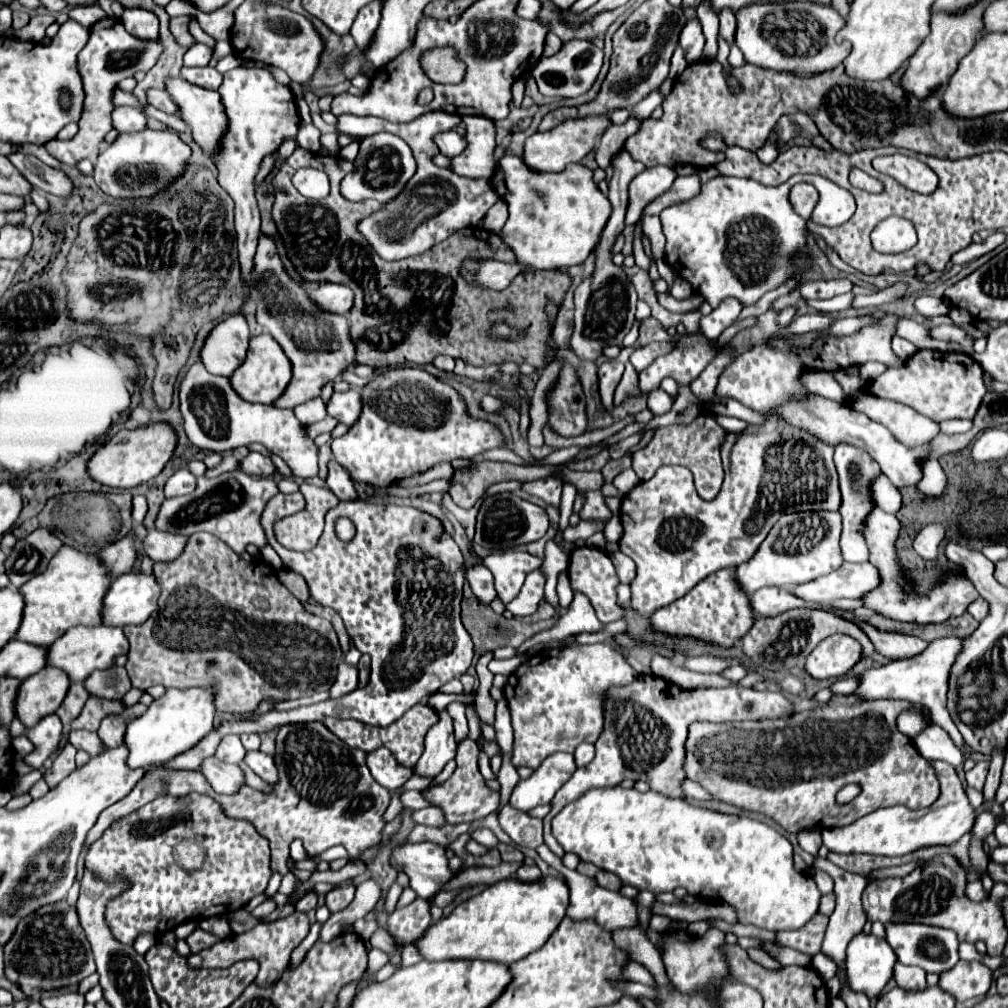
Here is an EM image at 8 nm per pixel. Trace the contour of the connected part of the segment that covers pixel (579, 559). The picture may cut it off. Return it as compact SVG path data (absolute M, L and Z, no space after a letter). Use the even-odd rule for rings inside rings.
M587 546L575 548L571 552L571 560L569 560L569 582L571 582L573 592L581 592L591 600L601 623L607 624L623 618L623 608L617 604L619 578L617 578L613 562L611 562L609 554L605 554L605 550L587 548Z

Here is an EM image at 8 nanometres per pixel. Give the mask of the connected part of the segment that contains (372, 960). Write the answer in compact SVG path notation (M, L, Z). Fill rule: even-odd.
M371 948L371 952L369 952L369 972L377 972L379 968L383 968L385 964L389 962L389 958L387 958L387 954L385 952L381 952L381 950L377 950L377 948Z

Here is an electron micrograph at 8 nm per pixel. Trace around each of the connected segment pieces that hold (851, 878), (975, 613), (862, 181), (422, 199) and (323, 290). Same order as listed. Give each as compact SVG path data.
M819 856L815 860L815 868L825 870L833 878L833 882L835 882L835 896L837 896L837 908L835 908L835 912L829 918L829 926L825 930L825 940L821 944L821 952L837 964L837 970L845 972L845 948L851 942L851 938L857 936L863 930L863 926L867 922L865 910L861 906L861 894L863 894L863 890L867 886L867 878L863 878L859 874L851 874L851 872L847 872L843 868L831 864L829 860L819 858Z
M977 598L971 606L969 606L969 614L975 618L975 620L983 620L985 616L987 616L987 610L989 610L989 606L987 606L987 600L983 600L983 598Z
M853 168L851 170L851 176L849 176L849 180L851 180L851 184L855 186L855 188L861 188L861 190L867 190L867 192L879 192L881 188L877 188L877 186L873 186L873 182L870 182L870 176L858 168Z
M432 111L409 122L409 124L391 124L381 118L361 118L361 116L339 116L337 118L337 132L349 134L349 136L369 136L375 132L393 132L399 138L403 138L417 160L417 172L407 182L405 190L399 194L399 198L391 200L383 206L383 210L375 212L373 216L365 218L359 224L359 232L369 240L371 248L381 254L383 260L403 260L409 256L423 254L433 244L443 242L447 236L451 236L455 230L461 230L465 226L477 226L479 220L487 214L487 210L499 200L497 192L491 188L490 179L471 180L455 174L453 170L439 168L433 164L435 156L435 144L433 136L443 130L451 130L462 120L457 114Z
M321 284L321 288L311 292L311 300L321 308L335 314L347 314L353 306L353 294L349 286L343 284Z

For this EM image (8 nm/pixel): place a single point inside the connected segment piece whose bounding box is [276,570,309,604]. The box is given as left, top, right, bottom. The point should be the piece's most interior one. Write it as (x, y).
(295, 582)

